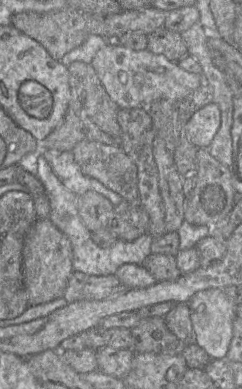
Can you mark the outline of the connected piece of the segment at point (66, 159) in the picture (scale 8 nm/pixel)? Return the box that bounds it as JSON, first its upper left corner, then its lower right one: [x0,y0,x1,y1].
[36,150,154,276]

